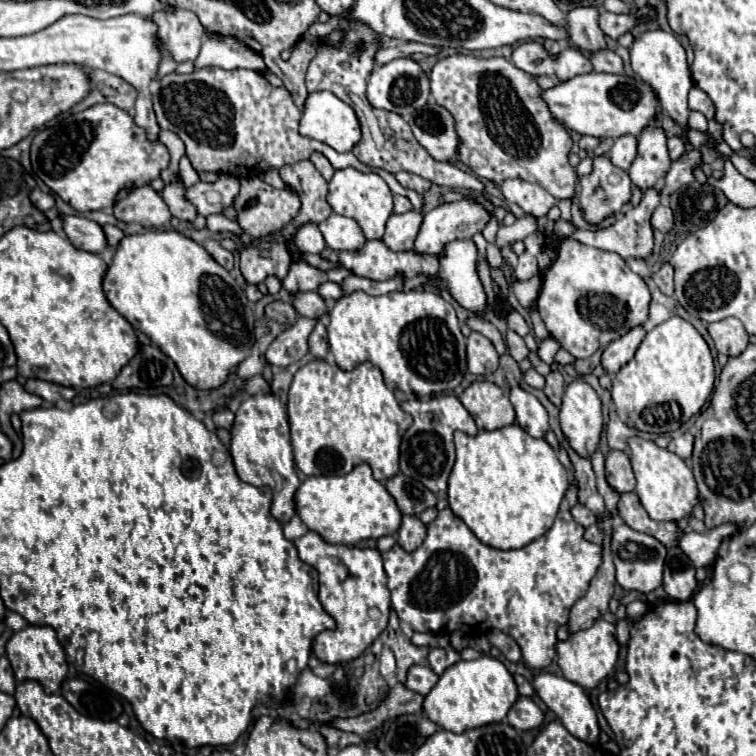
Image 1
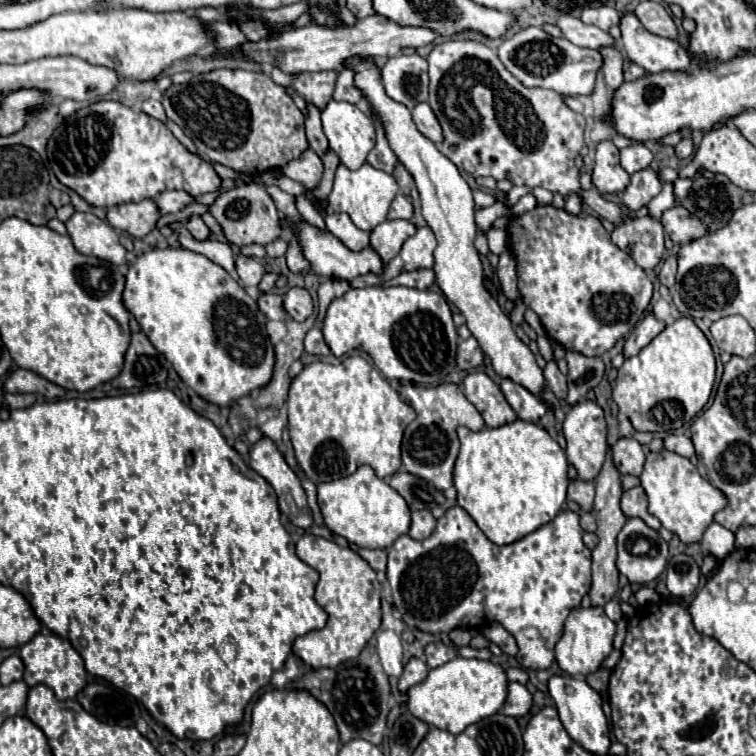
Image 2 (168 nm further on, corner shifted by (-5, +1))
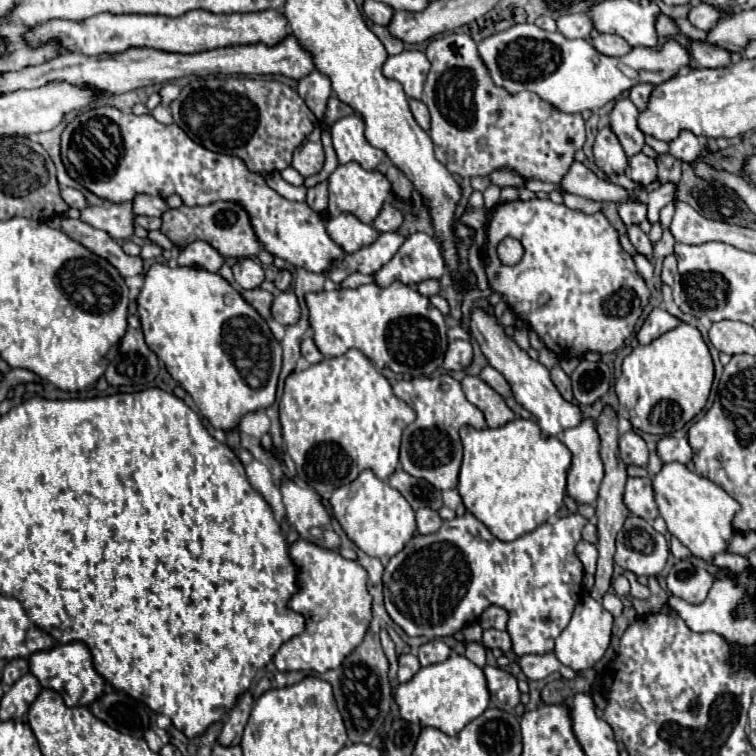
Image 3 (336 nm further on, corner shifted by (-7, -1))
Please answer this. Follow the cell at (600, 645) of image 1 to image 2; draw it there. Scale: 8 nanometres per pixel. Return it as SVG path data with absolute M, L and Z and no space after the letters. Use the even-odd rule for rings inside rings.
M576 607L570 611L564 633L560 641L556 643L556 661L562 671L566 671L572 677L586 677L594 673L600 663L610 655L612 651L612 639L616 633L616 623L610 621L602 607Z

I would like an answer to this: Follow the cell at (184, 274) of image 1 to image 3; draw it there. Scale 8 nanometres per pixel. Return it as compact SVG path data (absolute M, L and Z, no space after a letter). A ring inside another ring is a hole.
M154 263L144 273L144 285L136 303L146 345L166 363L168 373L190 393L200 415L216 429L230 431L238 425L242 415L274 403L282 367L282 347L276 339L272 339L270 327L260 313L244 301L244 297L222 275L198 267L170 267L166 263ZM226 295L234 297L232 305L224 301Z

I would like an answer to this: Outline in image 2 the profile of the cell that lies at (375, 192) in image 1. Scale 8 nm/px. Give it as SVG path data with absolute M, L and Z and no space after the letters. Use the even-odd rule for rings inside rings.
M364 163L356 171L352 171L344 165L338 165L336 177L334 177L334 189L328 197L328 207L334 213L348 213L356 227L360 227L364 231L372 231L378 223L386 221L390 203L396 197L396 193L398 193L398 183L390 173L374 169L368 163Z

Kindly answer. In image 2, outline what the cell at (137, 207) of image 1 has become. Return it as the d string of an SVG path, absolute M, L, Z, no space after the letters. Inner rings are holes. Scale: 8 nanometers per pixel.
M144 199L140 203L122 203L106 211L106 221L116 231L124 231L132 237L148 235L154 229L158 217L160 213L152 199Z

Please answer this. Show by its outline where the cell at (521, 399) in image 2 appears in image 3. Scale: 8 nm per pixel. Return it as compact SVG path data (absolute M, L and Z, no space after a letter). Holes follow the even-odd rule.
M490 365L488 367L484 367L482 369L482 373L480 373L480 379L484 379L494 391L498 391L502 397L510 397L512 395L512 391L510 391L510 385L508 385L508 381L496 371L496 369L492 369Z

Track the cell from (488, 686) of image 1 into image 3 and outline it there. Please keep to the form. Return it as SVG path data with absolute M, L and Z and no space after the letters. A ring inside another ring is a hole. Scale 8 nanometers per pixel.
M450 655L442 663L422 667L408 683L400 685L394 695L400 717L422 727L436 727L446 735L458 735L470 721L480 717L490 705L490 691L484 671L464 655Z

